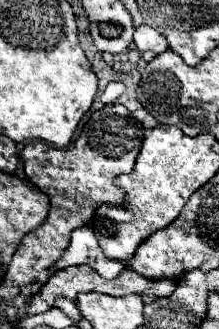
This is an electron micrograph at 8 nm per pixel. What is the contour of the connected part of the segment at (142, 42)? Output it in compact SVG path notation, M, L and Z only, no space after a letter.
M139 25L135 29L135 47L139 51L153 51L153 53L163 53L169 49L167 39L157 33L155 29L151 29L149 25Z

